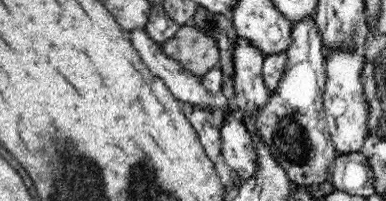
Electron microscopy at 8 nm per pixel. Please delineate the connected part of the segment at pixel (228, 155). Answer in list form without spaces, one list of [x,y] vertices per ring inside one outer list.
[[[234,113],[224,116],[220,130],[221,155],[226,164],[236,171],[241,183],[252,177],[258,167],[257,151],[252,144],[248,128]]]

